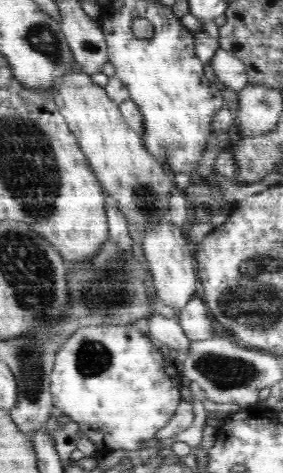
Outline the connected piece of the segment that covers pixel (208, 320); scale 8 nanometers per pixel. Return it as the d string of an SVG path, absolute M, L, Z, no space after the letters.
M197 295L177 314L180 325L190 341L204 341L216 337L213 330L213 323L216 321L207 305Z

